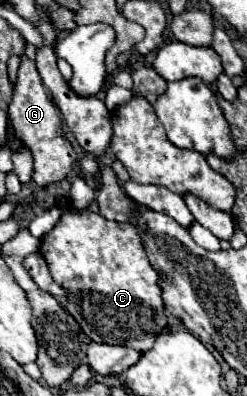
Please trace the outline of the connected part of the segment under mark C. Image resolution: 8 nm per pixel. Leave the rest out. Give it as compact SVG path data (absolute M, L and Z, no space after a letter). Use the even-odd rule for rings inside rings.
M71 209L63 213L51 233L41 239L39 253L45 257L55 283L67 291L65 311L79 323L91 341L125 345L139 353L145 353L153 347L155 337L167 325L167 315L161 297L163 291L159 285L159 271L147 259L137 225L109 221L91 209Z

